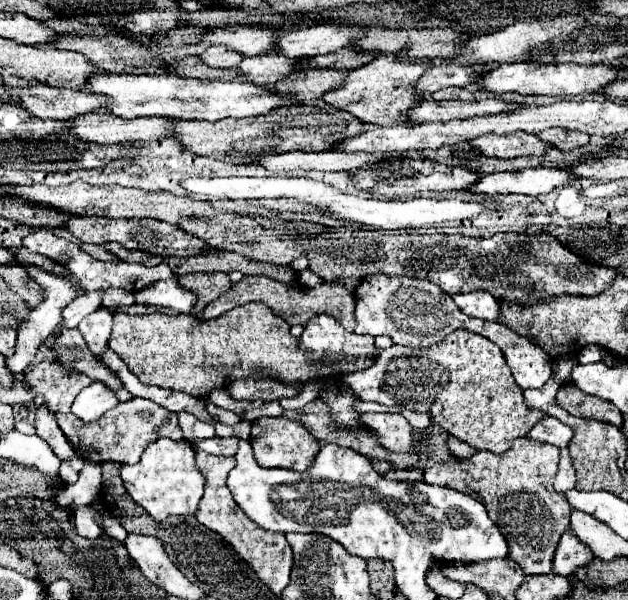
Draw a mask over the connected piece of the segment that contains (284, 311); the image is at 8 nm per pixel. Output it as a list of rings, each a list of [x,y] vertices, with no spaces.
[[[244,277],[242,281],[234,283],[230,287],[230,291],[222,293],[216,301],[208,303],[208,307],[202,311],[202,315],[198,319],[214,319],[214,317],[220,317],[222,313],[234,309],[234,307],[240,307],[240,305],[246,305],[246,303],[264,303],[268,305],[274,315],[282,317],[288,325],[306,325],[312,315],[320,315],[320,313],[328,313],[332,315],[344,329],[348,331],[354,331],[356,327],[356,319],[354,319],[354,295],[352,291],[348,291],[344,285],[340,283],[318,283],[314,289],[300,289],[300,287],[292,287],[292,285],[286,285],[286,283],[280,283],[276,279],[270,279],[270,277]]]

